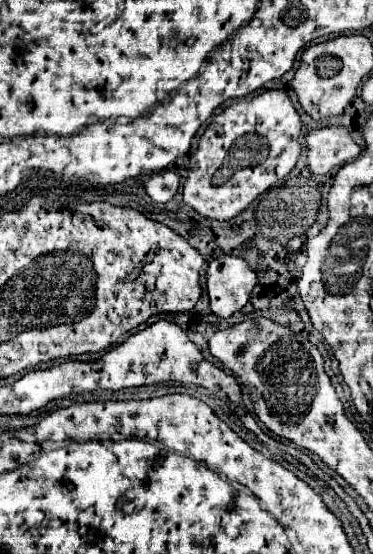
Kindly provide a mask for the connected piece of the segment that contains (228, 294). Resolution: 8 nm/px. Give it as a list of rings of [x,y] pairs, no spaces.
[[[216,257],[206,271],[206,289],[212,313],[218,317],[230,317],[240,311],[248,303],[256,279],[256,273],[242,257]]]

